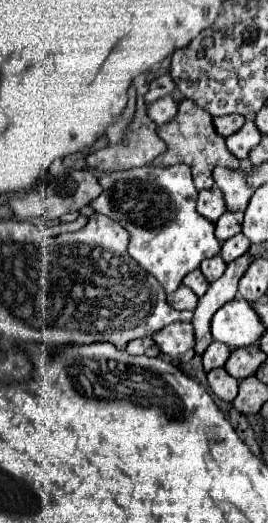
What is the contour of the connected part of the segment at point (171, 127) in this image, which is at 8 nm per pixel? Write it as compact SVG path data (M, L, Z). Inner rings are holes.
M184 99L178 105L176 119L170 121L170 123L166 123L164 127L160 127L158 135L164 139L164 143L166 143L168 149L166 149L166 153L162 153L154 161L154 165L156 167L172 167L176 163L190 165L196 189L210 189L214 185L214 179L212 179L212 169L214 167L218 167L218 165L228 167L228 169L238 169L240 167L238 159L228 151L224 137L214 131L212 117L206 111L202 111L200 107L196 107L190 99Z

